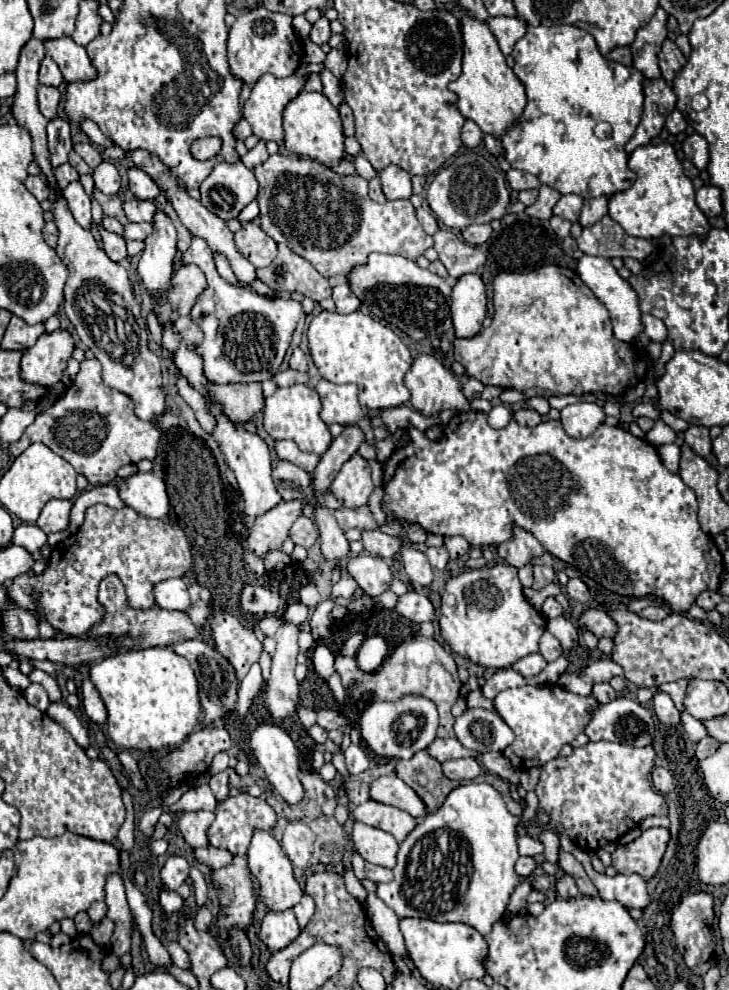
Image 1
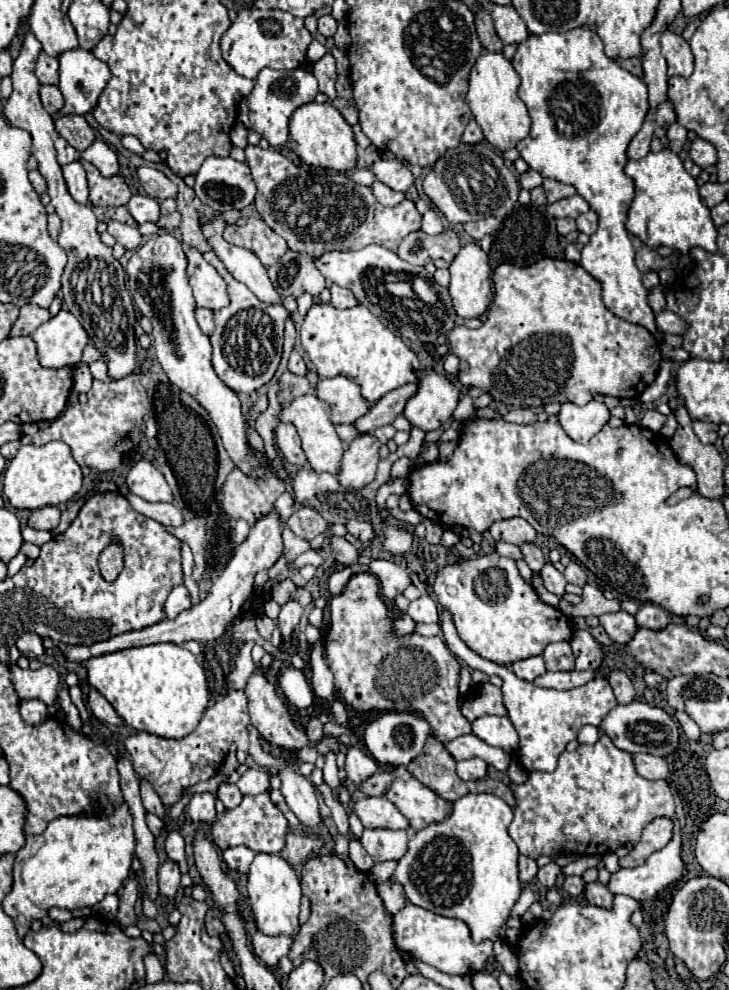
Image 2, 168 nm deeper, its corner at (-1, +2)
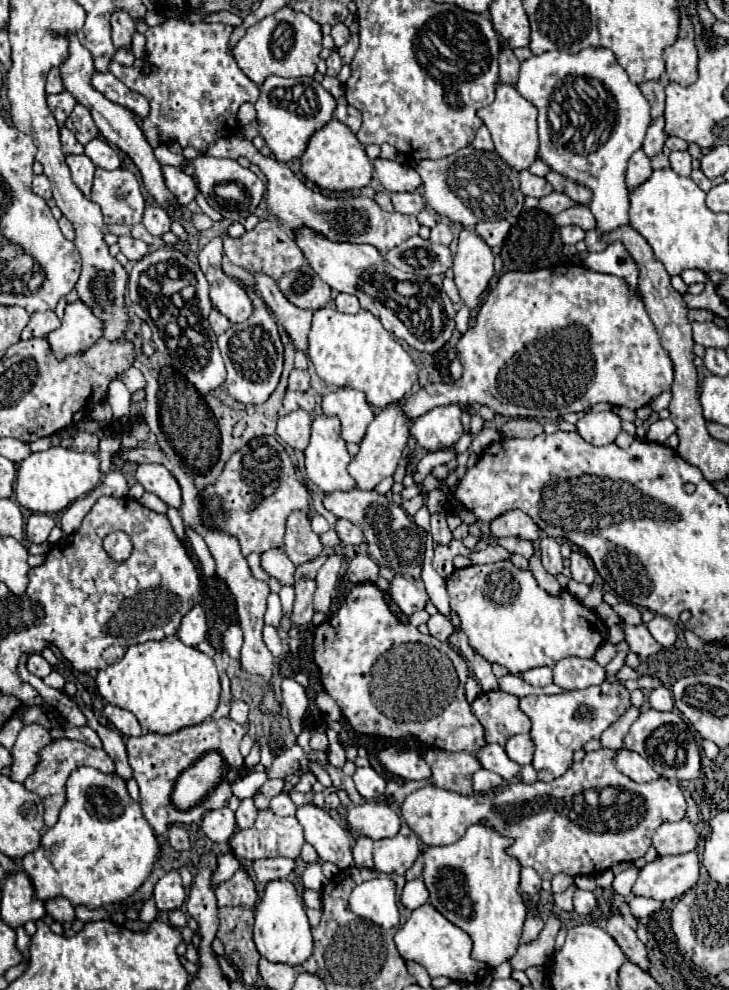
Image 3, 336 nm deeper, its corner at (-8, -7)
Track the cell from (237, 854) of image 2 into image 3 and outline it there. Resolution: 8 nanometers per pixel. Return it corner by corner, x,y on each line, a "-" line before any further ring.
256,859
254,861
254,877
258,883
268,883
274,879
286,879
294,869
294,859

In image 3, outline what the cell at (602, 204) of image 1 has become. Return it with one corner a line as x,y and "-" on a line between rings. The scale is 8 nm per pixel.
592,229
592,231
586,231
586,245
588,245
588,251
602,251
606,247
606,241
602,239
602,235

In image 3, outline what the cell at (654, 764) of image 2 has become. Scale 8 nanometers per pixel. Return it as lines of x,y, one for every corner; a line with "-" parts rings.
628,749
618,751
616,767
636,783
650,783
650,781
660,779
660,775
656,775
656,771
650,767
646,759
642,759
638,753
628,751

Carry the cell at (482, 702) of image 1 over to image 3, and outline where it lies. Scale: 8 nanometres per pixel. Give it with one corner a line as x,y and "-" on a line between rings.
504,691
482,693
472,703
472,713
486,731
486,743
504,745
508,737
530,731
530,719
520,711
518,697

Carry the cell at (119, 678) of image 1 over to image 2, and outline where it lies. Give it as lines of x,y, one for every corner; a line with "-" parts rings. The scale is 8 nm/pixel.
171,642
135,646
127,650
101,654
97,658
89,658
85,662
85,668
89,674
89,684
97,688
109,700
109,704
127,722
127,726
133,726
135,730
145,730
149,734
157,734
163,738
185,738
189,732
193,732
209,702
205,668
197,662
195,654

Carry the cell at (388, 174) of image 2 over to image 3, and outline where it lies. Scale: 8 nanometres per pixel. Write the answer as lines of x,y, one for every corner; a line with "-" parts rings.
376,159
374,169
376,169
376,177
390,193
414,193
422,185
420,175
412,167
404,167
396,161

